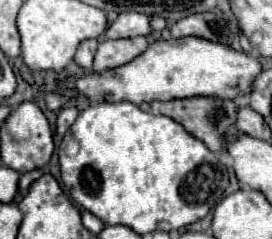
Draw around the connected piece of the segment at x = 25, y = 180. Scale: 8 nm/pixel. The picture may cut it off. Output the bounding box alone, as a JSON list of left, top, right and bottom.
[18,170,42,194]

